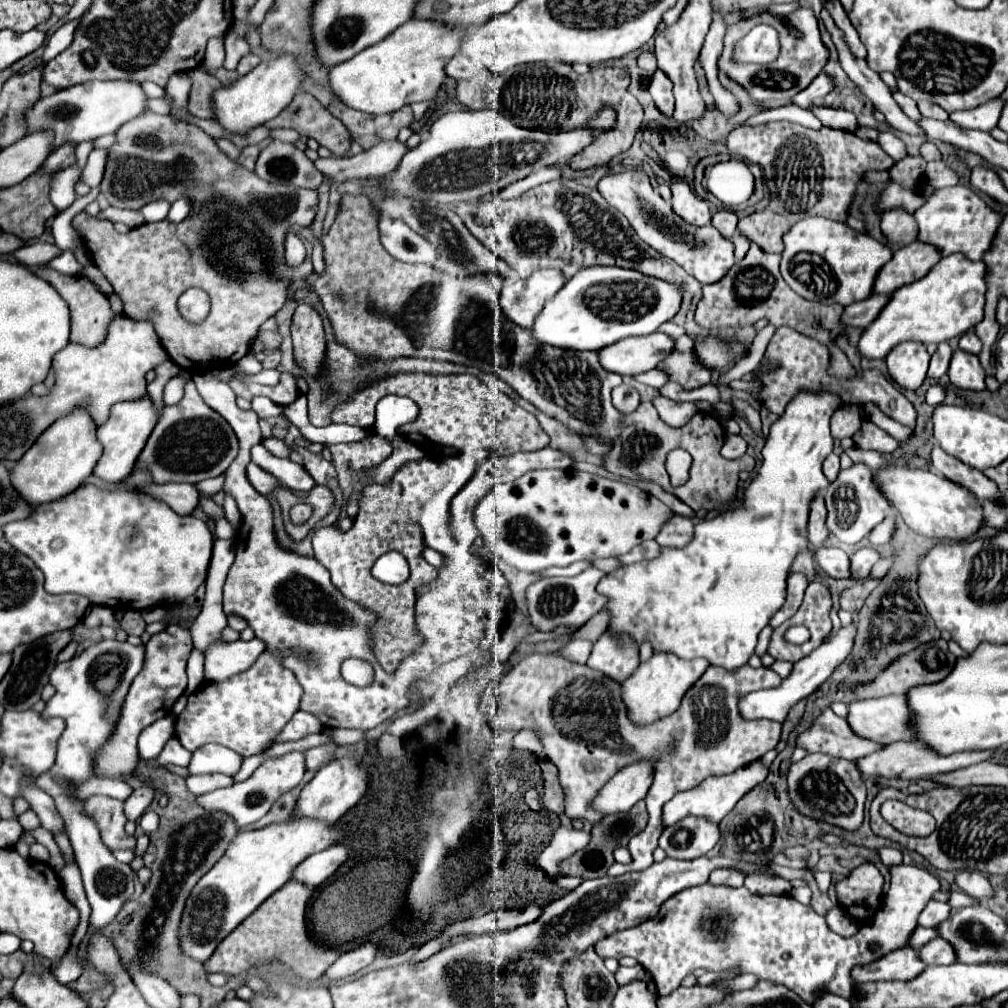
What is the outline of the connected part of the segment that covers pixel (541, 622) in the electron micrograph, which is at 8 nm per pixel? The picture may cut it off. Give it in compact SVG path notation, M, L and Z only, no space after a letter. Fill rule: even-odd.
M589 568L573 578L541 578L527 588L527 606L531 606L531 622L547 632L559 624L583 626L593 614L605 608L607 598L597 594L597 584L605 574L597 568Z

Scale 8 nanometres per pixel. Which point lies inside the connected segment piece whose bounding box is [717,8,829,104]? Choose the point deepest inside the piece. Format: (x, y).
(801, 59)

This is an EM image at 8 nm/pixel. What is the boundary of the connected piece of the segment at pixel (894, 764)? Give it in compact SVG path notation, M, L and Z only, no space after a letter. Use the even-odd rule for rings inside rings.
M893 742L887 744L883 750L869 754L861 760L857 760L859 770L865 776L883 776L883 778L907 778L907 780L917 780L917 778L929 778L931 774L941 774L941 772L953 772L959 768L967 768L973 766L977 762L985 762L991 760L995 754L995 750L983 750L983 752L959 752L959 754L937 754L935 750L929 750L929 746L925 746L925 742Z

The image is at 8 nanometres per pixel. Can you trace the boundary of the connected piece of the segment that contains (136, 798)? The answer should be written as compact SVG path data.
M149 784L149 786L143 786L143 788L137 788L137 790L125 800L125 816L127 816L127 820L137 822L137 820L143 816L145 808L149 806L151 800L153 800L153 786L151 786L151 784Z

